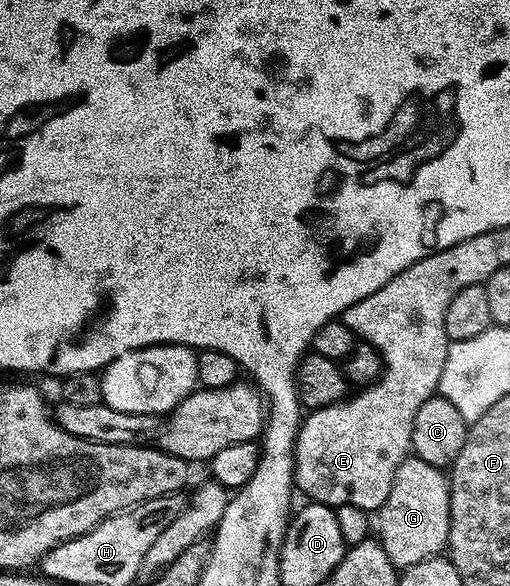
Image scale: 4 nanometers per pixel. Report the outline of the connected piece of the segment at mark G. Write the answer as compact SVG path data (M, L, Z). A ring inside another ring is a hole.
M404 459L402 465L398 465L398 473L394 473L390 497L386 497L378 512L378 538L382 549L386 549L386 557L390 557L398 569L437 558L448 545L449 513L449 476L421 459Z

